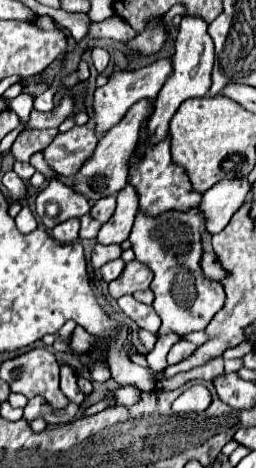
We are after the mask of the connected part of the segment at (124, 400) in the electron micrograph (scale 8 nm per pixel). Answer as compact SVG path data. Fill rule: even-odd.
M119 386L119 388L115 388L109 394L113 394L117 398L117 406L131 406L131 404L137 402L137 398L139 398L141 392L137 388L133 388L133 386L127 386L127 388Z

